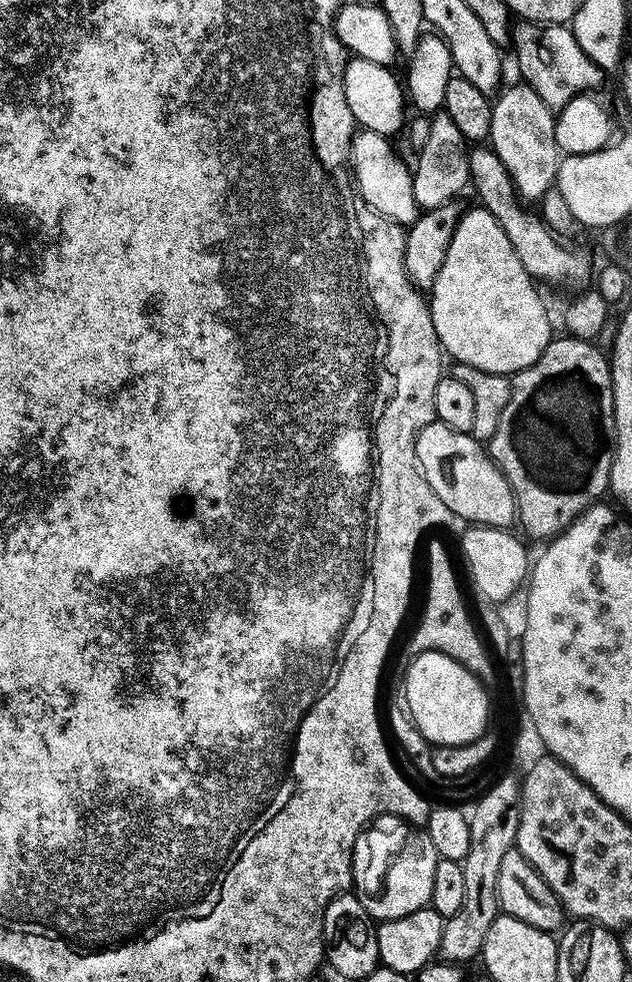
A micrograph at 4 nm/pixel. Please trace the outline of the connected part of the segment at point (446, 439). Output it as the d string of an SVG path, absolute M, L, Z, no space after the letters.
M439 422L426 426L420 431L420 437L416 440L416 457L426 482L430 482L434 494L438 494L442 502L446 502L446 506L457 521L469 520L467 523L472 526L505 530L511 529L513 527L511 524L517 523L516 495L512 493L510 482L500 473L500 468L486 451L485 445L469 433L455 432L450 430L450 426Z

